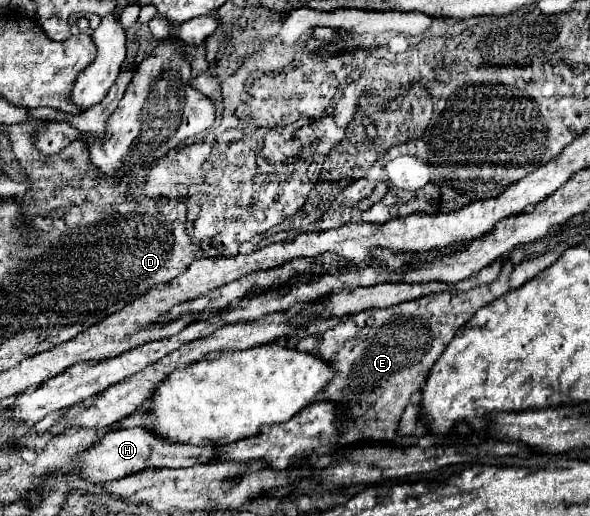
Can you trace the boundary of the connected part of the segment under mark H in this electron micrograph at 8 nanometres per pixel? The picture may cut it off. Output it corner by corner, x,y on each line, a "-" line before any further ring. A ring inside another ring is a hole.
143,427
135,429
115,429
109,431
99,443
89,445
79,453
79,465
75,467
83,479
91,483
107,483
113,479
127,477
147,467
191,467
197,463
207,463
213,455
213,447
193,447
193,445
171,445
169,441
159,441
155,433
147,433

